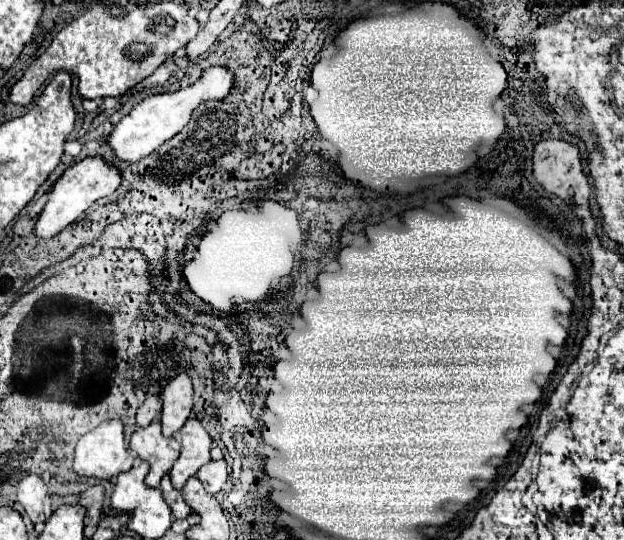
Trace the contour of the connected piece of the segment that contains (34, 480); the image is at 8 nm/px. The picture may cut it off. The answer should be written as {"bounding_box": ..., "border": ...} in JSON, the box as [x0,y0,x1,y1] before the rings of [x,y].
{"bounding_box":[17,474,47,524],"border":[[[25,474],[17,486],[17,500],[25,508],[33,524],[45,522],[43,500],[47,498],[47,486],[37,474]]]}

